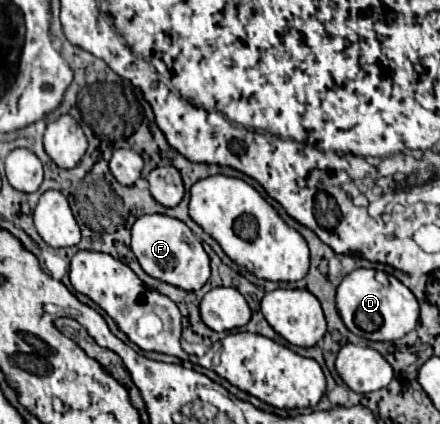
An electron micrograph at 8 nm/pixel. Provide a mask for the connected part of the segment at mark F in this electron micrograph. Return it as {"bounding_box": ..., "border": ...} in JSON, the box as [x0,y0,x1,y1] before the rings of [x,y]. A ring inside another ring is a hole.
{"bounding_box":[132,214,210,292],"border":[[[146,214],[138,218],[132,226],[132,252],[148,276],[186,292],[196,292],[210,280],[210,258],[204,252],[202,242],[176,218],[162,214]]]}

